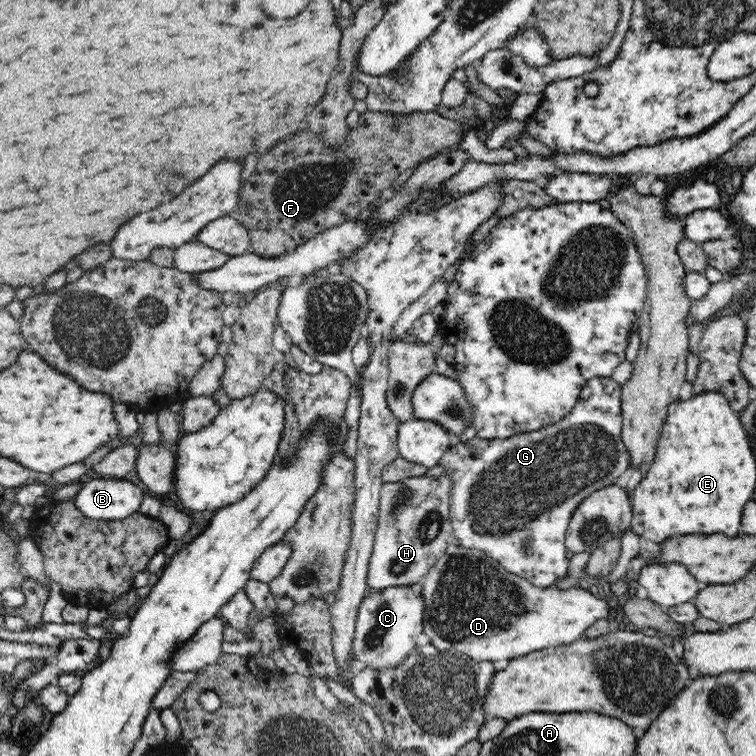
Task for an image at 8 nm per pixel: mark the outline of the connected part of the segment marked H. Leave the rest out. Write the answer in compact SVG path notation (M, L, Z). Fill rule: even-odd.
M446 472L439 476L408 477L383 484L379 498L379 523L368 563L367 596L394 586L412 586L421 582L453 543L449 515L451 488L452 477Z

